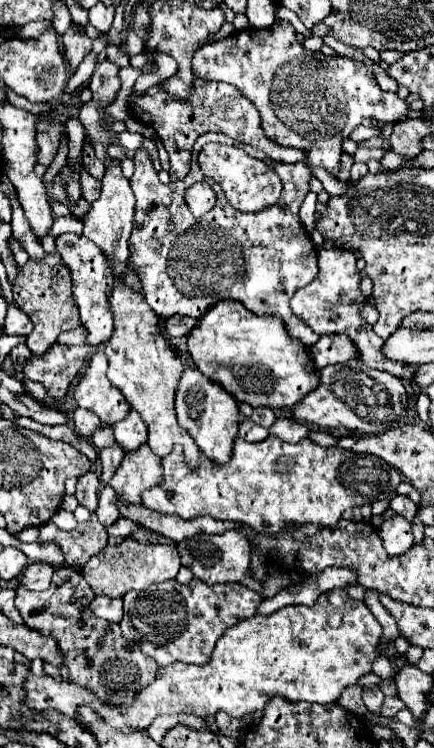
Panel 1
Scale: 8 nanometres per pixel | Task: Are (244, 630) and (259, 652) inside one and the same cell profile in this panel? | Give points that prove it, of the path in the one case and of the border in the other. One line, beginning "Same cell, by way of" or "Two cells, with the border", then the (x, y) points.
Same cell, by way of (258, 639)

